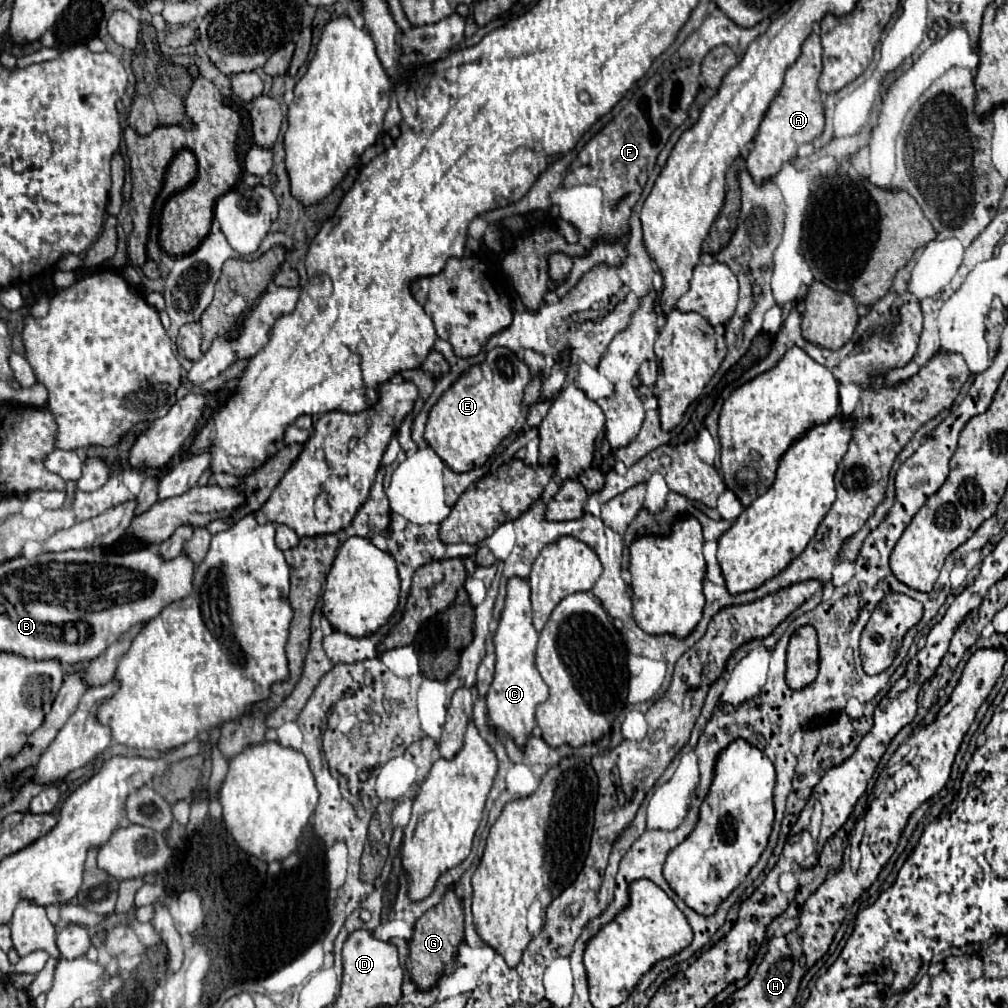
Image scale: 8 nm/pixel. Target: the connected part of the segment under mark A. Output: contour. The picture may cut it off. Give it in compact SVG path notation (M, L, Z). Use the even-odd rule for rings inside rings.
M811 33L809 39L803 45L801 57L791 65L785 73L785 83L771 103L769 111L765 113L765 119L759 127L759 133L755 137L755 147L747 157L747 171L755 179L755 183L765 183L767 179L775 177L785 163L791 163L791 159L797 157L797 147L803 143L811 143L817 139L825 129L825 115L823 115L823 103L821 103L821 91L817 87L823 63L823 47L817 33Z

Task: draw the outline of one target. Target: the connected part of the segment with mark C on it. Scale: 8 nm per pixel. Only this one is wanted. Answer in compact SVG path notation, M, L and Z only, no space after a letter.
M509 579L507 601L501 613L501 623L493 637L495 643L495 677L485 695L489 711L489 727L499 729L515 741L517 747L525 747L527 739L535 727L535 709L549 699L549 687L543 683L539 671L535 669L535 651L539 635L531 623L531 601L529 583L523 579Z

